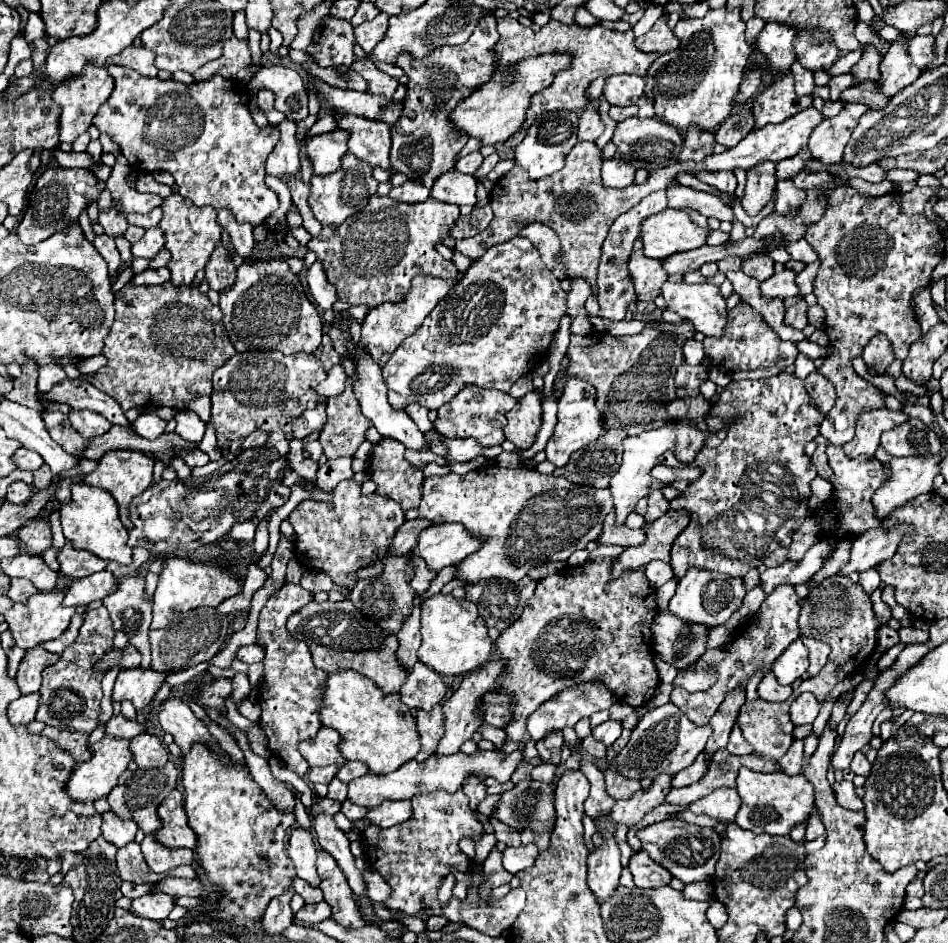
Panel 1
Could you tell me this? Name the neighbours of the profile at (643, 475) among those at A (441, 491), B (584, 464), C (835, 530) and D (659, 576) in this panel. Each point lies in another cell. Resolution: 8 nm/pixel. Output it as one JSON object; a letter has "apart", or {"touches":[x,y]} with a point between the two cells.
{"A":{"touches":[611,498]},"B":{"touches":[619,464]},"C":"apart","D":"apart"}

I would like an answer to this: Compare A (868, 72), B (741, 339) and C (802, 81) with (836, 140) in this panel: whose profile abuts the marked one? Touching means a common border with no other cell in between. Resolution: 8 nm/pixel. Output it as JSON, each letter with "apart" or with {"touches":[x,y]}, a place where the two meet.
{"A":"apart","B":"apart","C":"apart"}

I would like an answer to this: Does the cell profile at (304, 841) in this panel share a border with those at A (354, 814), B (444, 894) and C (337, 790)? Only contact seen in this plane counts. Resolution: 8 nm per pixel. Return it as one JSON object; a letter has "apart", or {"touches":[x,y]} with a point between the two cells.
{"A":"apart","B":"apart","C":"apart"}

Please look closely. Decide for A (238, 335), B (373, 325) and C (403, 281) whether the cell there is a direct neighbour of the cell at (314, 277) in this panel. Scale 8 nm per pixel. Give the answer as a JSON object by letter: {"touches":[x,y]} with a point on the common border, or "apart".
{"A":{"touches":[315,304]},"B":"apart","C":{"touches":[327,279]}}

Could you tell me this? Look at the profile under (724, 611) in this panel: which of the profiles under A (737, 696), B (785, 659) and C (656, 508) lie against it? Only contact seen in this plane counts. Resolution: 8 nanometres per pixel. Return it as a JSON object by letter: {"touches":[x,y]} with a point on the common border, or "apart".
{"A":"apart","B":"apart","C":"apart"}

